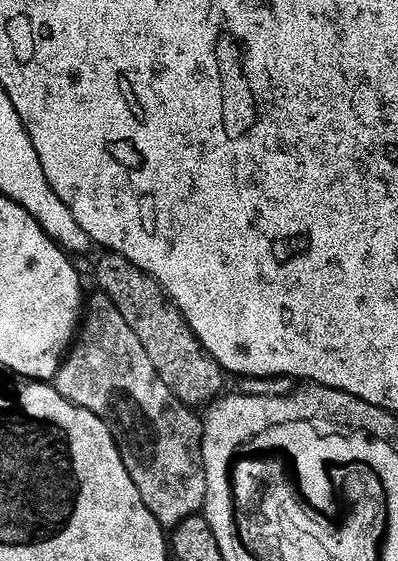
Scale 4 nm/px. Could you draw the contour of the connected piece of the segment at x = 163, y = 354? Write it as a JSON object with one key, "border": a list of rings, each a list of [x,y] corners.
{"border":[[[103,251],[94,262],[94,278],[97,289],[114,301],[115,306],[126,324],[133,329],[159,379],[183,403],[198,410],[209,407],[217,401],[224,388],[226,372],[216,360],[210,356],[202,342],[195,336],[190,324],[182,316],[181,310],[170,301],[165,291],[153,277],[142,272],[136,265],[130,263],[121,254],[112,251]]]}

